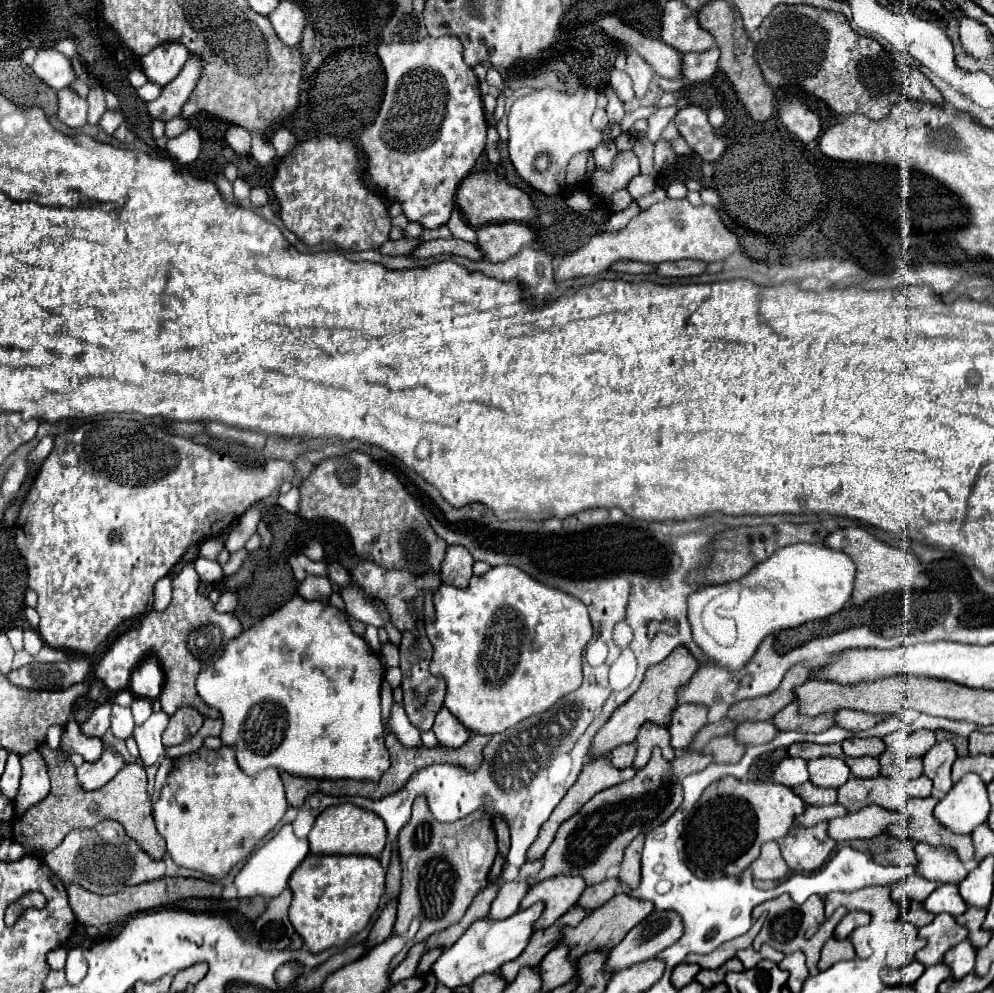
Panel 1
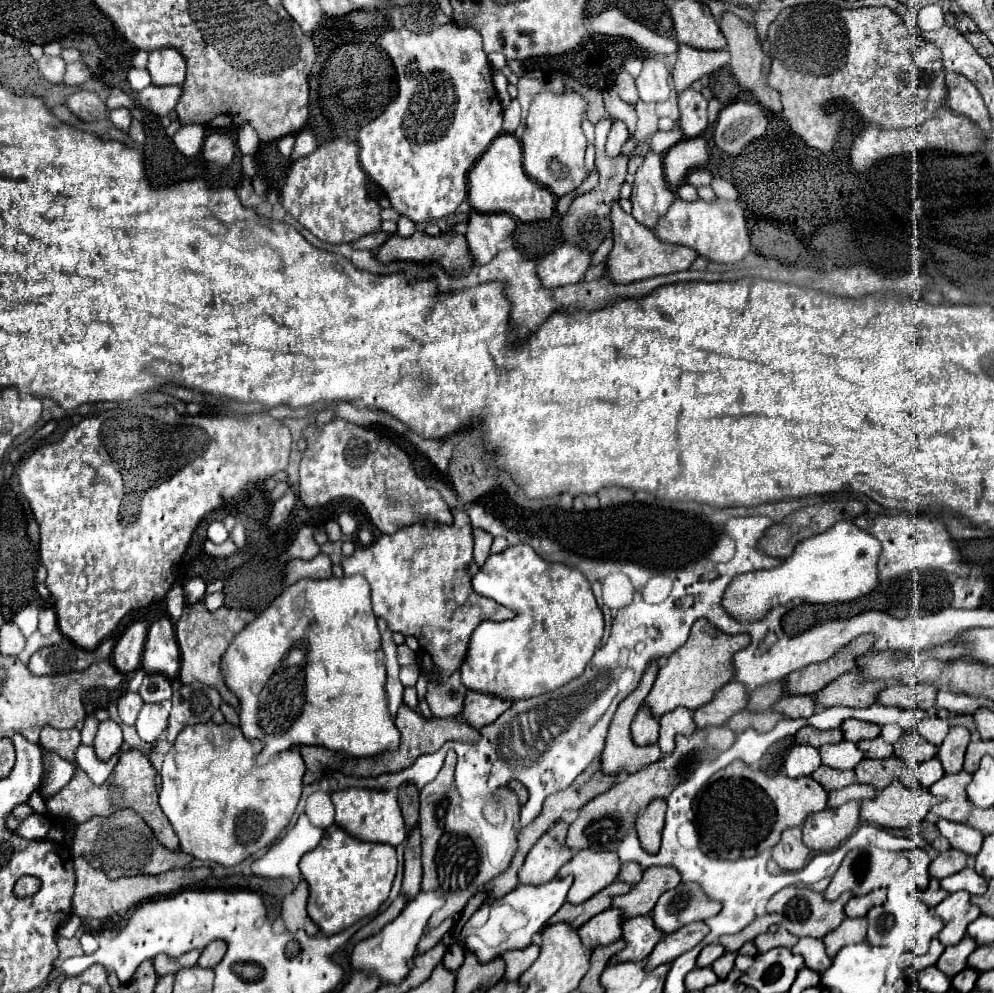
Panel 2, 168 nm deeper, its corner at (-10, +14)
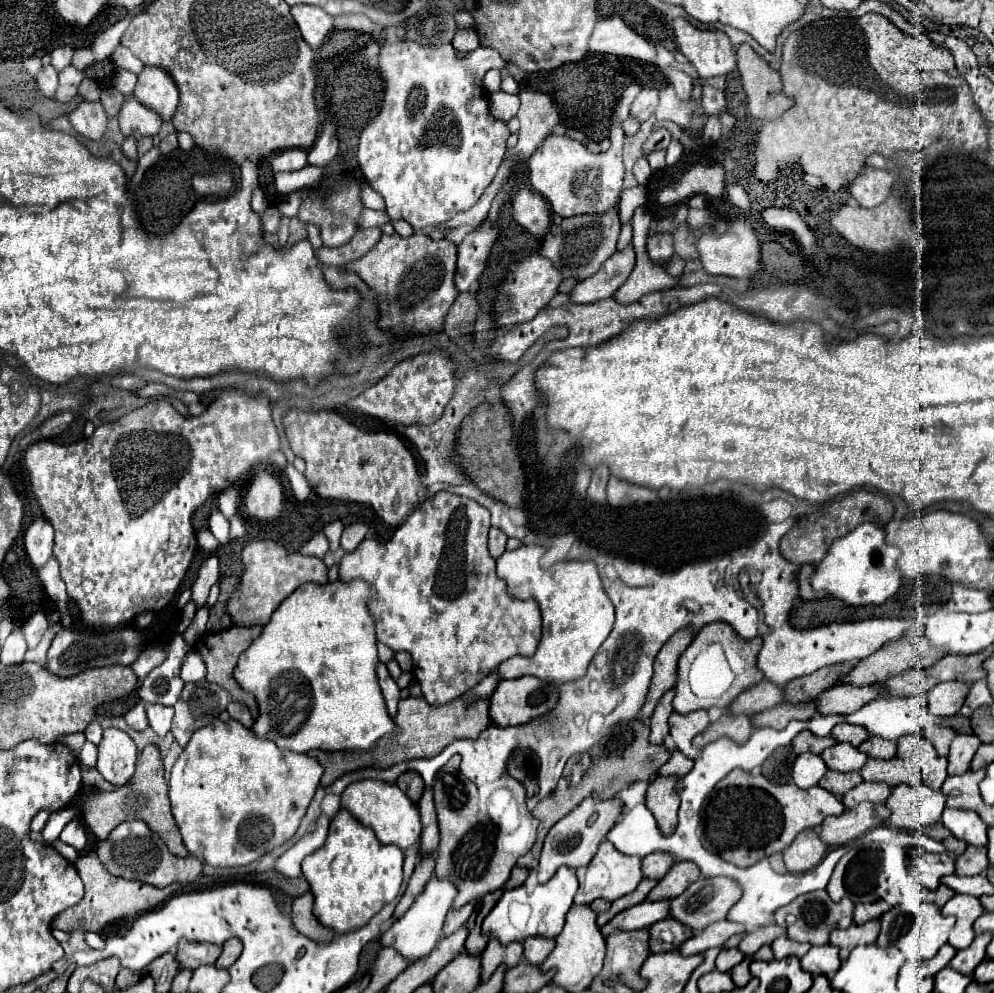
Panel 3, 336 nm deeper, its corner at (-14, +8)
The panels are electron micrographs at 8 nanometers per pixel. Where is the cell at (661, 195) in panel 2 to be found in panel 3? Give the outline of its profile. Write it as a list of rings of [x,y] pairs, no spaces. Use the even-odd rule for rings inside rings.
[[[652,234],[648,238],[648,256],[652,262],[668,262],[674,254],[672,236],[670,234]]]

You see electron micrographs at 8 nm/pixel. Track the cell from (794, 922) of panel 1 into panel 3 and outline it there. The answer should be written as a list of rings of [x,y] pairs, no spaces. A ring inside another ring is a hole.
[[[816,890],[816,892],[808,892],[808,894],[802,894],[798,898],[794,898],[790,904],[778,908],[774,912],[776,916],[776,922],[780,926],[784,926],[784,918],[788,914],[794,914],[796,916],[796,922],[792,926],[788,926],[788,936],[792,940],[798,940],[798,942],[808,942],[808,944],[826,944],[828,938],[830,938],[830,932],[836,930],[838,926],[840,928],[848,928],[854,920],[852,920],[852,912],[854,912],[854,904],[850,898],[844,898],[840,904],[838,902],[832,902],[830,896],[826,894],[826,890]]]

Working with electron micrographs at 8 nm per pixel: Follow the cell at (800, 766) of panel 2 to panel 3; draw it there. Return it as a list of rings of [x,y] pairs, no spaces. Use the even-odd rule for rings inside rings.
[[[804,752],[794,762],[792,778],[798,788],[812,788],[826,774],[826,770],[828,770],[826,762],[820,756],[816,756],[812,752]]]

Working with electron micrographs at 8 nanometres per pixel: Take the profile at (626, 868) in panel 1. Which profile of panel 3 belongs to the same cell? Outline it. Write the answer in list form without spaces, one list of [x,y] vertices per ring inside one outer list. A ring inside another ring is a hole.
[[[658,776],[650,782],[646,792],[646,808],[654,814],[662,834],[672,834],[678,822],[680,796],[676,794],[676,778]]]

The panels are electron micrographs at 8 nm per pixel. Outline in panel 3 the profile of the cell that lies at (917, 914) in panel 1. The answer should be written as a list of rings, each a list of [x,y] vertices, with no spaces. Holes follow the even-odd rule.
[[[940,884],[940,886],[938,886],[938,890],[936,890],[936,892],[932,892],[932,902],[934,902],[934,904],[938,904],[938,906],[942,908],[942,906],[952,898],[952,896],[954,896],[954,892],[952,892],[948,886]]]

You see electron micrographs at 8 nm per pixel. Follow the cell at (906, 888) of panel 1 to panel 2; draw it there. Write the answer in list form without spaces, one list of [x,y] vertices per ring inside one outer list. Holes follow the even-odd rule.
[[[946,850],[942,854],[938,854],[938,858],[930,864],[930,876],[942,880],[946,876],[952,876],[960,870],[964,870],[968,866],[968,856],[964,852],[958,850]]]

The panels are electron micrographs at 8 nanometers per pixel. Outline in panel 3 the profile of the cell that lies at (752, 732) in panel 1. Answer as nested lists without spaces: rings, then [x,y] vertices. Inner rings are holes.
[[[836,684],[830,690],[824,690],[822,694],[818,694],[818,698],[814,698],[814,704],[820,716],[852,714],[866,702],[876,700],[880,694],[882,694],[880,684],[872,684],[872,686]]]

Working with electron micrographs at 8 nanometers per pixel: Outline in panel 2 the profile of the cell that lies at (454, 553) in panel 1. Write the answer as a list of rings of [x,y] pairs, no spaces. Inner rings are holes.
[[[474,528],[474,560],[478,566],[482,566],[486,562],[486,558],[490,556],[490,546],[492,546],[492,536],[482,530],[482,528]]]

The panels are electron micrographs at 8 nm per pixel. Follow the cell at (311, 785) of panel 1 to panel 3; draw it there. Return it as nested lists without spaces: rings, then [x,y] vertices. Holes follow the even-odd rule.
[[[406,698],[400,700],[398,704],[398,716],[394,722],[400,728],[400,734],[386,736],[378,740],[376,748],[370,748],[366,752],[322,752],[322,750],[312,750],[312,754],[324,768],[320,786],[328,786],[334,782],[340,774],[358,770],[360,766],[372,766],[372,768],[392,768],[400,762],[414,760],[414,758],[432,758],[438,752],[442,752],[450,742],[458,738],[478,738],[478,734],[490,726],[490,716],[488,716],[488,700],[478,700],[466,706],[462,700],[454,700],[446,706],[430,706],[424,698]]]

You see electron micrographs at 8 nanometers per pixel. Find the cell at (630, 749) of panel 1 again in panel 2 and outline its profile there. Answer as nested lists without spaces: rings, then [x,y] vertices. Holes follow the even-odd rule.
[[[642,706],[634,718],[634,724],[632,724],[634,744],[638,744],[638,746],[656,744],[658,742],[658,730],[660,730],[658,718],[654,718],[654,714],[646,706]]]

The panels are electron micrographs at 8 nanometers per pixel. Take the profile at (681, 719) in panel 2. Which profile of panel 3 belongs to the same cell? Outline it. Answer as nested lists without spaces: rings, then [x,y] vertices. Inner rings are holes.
[[[704,710],[690,712],[686,716],[682,716],[678,712],[672,712],[672,716],[670,716],[670,736],[672,736],[672,742],[676,744],[676,748],[682,754],[686,754],[688,758],[696,758],[696,754],[700,750],[692,746],[692,738],[702,734],[708,724],[710,724],[708,722],[708,714]]]

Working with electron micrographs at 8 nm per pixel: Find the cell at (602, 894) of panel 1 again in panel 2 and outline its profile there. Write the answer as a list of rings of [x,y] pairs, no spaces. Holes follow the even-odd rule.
[[[626,862],[620,870],[620,876],[618,880],[620,882],[628,882],[628,884],[638,884],[642,880],[642,866],[640,864],[634,864],[634,862]]]

